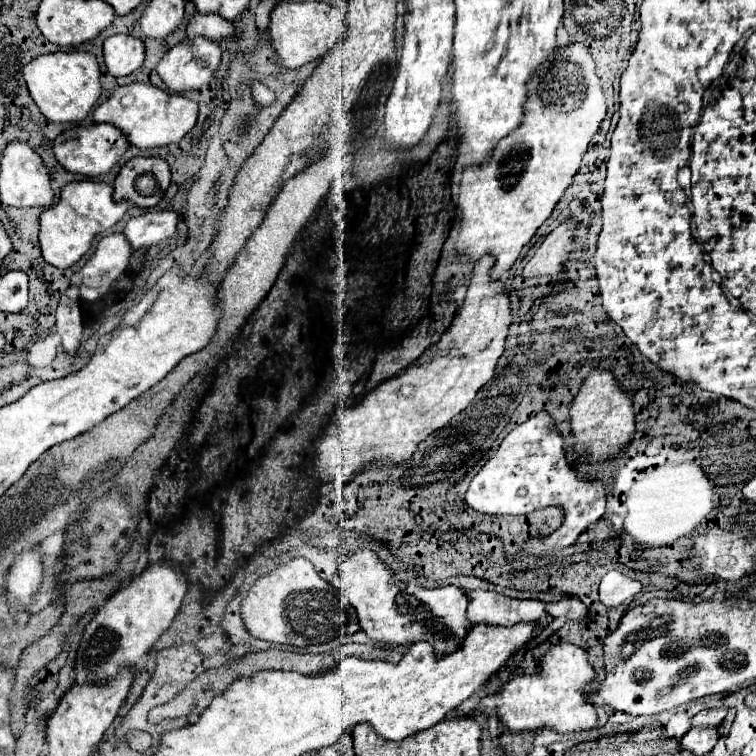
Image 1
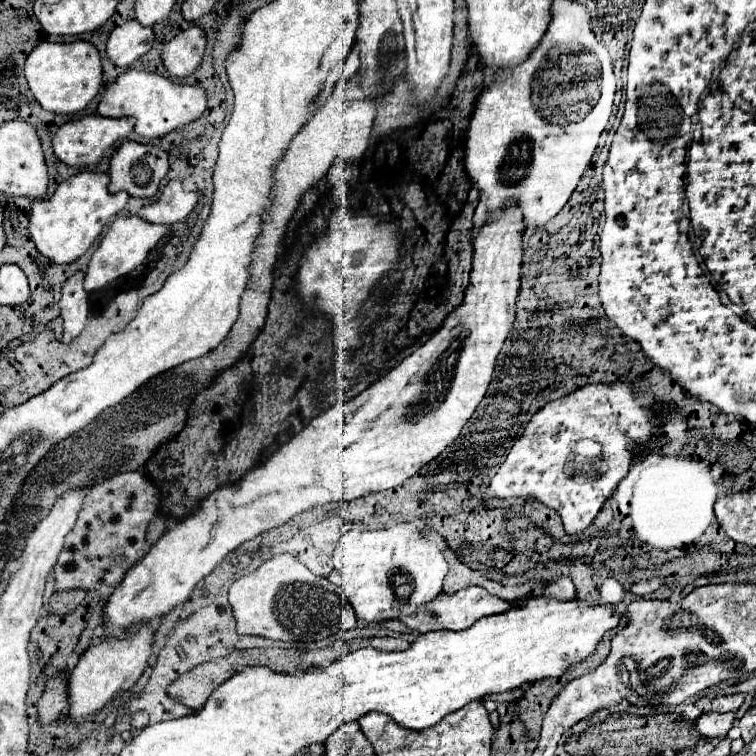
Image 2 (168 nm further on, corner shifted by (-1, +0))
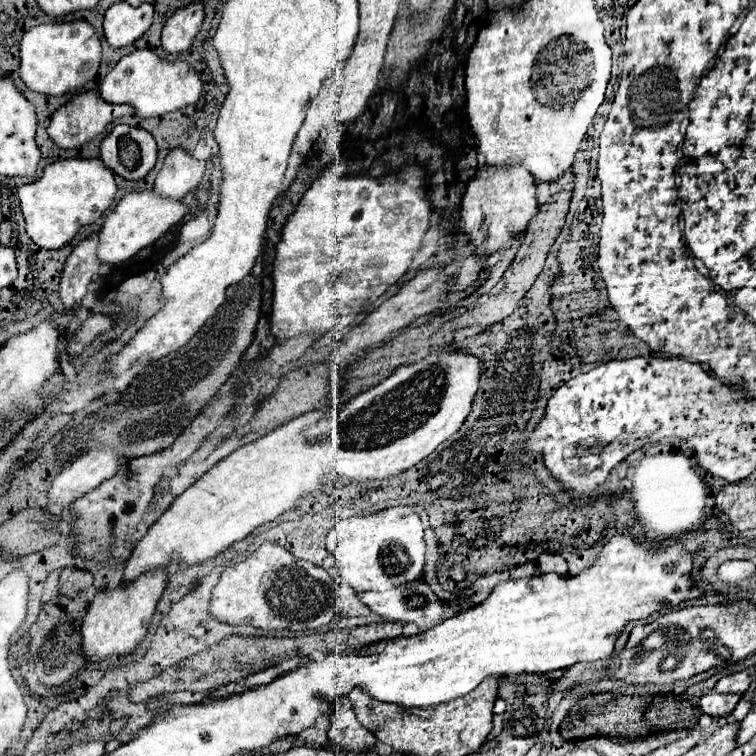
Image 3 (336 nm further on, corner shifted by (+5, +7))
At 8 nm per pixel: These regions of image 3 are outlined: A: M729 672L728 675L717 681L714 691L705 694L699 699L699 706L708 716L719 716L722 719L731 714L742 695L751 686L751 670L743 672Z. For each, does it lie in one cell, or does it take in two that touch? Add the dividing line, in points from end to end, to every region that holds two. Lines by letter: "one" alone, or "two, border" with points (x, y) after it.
A: two, border (714, 691), (738, 692), (742, 694)

